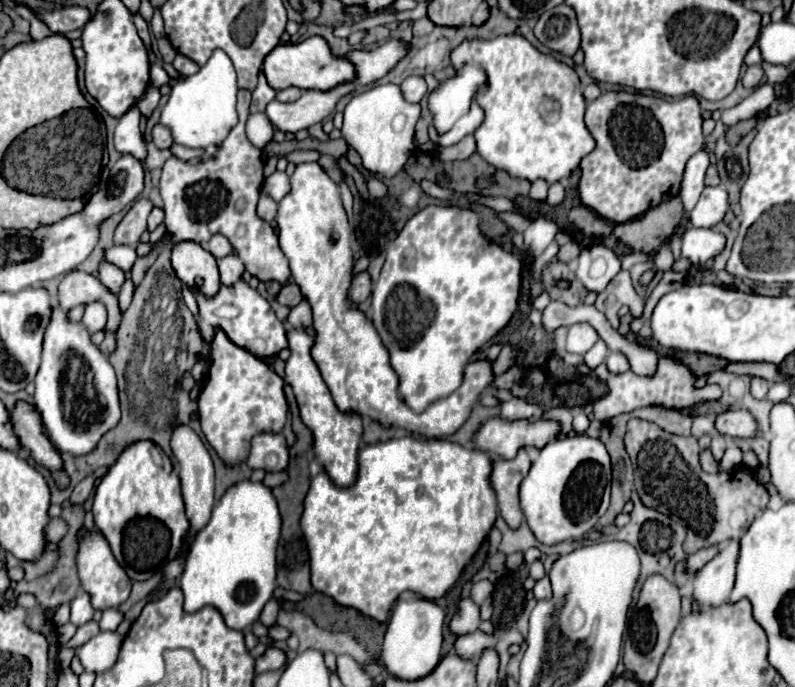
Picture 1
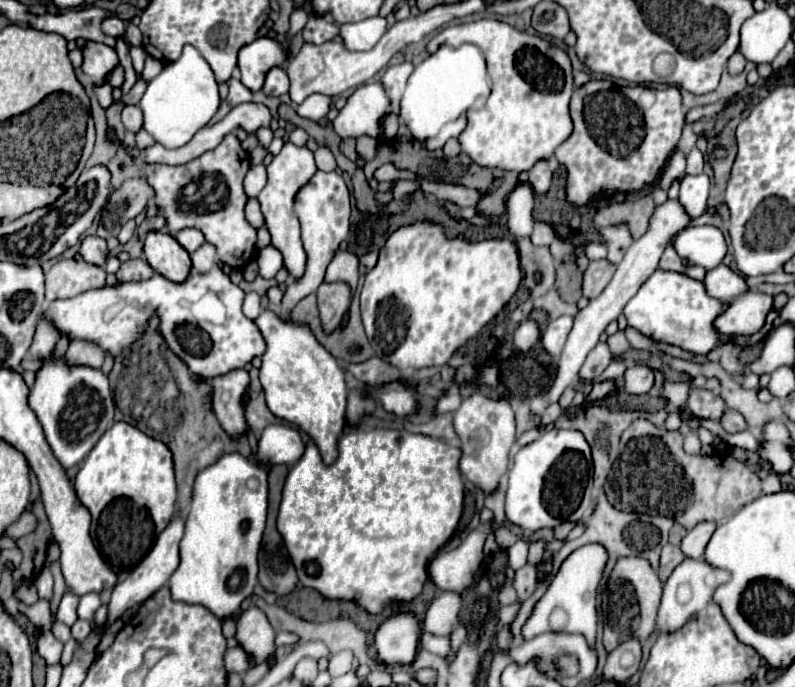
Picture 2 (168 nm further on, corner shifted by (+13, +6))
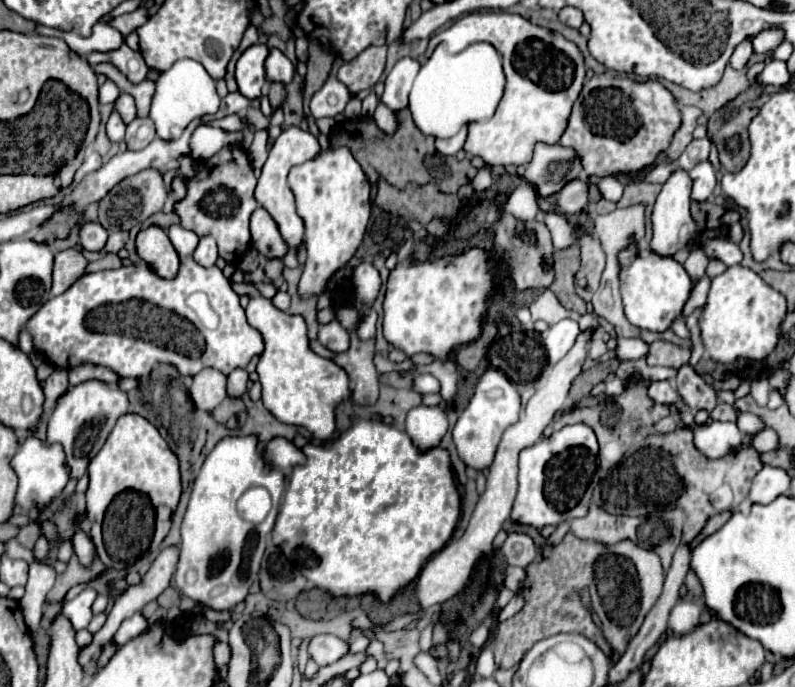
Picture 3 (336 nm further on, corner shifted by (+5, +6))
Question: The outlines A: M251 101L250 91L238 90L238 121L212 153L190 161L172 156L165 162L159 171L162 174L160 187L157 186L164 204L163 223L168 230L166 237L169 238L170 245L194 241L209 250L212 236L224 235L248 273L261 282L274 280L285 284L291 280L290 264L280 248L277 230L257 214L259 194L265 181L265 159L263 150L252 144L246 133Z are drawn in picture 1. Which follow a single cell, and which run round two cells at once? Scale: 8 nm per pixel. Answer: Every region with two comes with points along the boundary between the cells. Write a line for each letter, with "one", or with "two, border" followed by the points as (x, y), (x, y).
A: one

